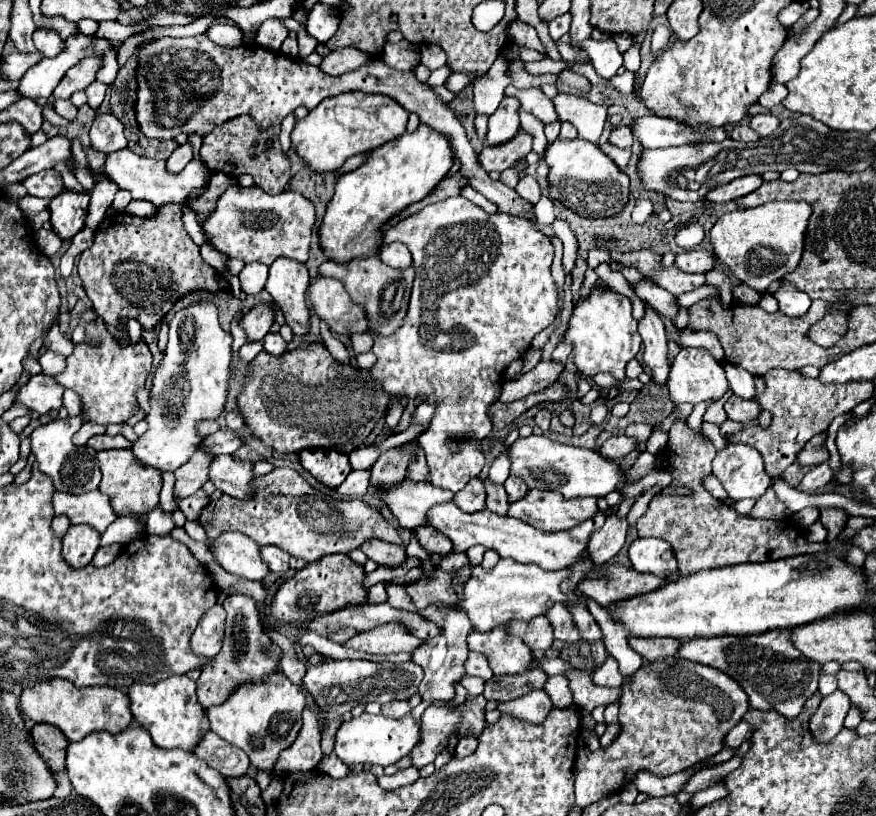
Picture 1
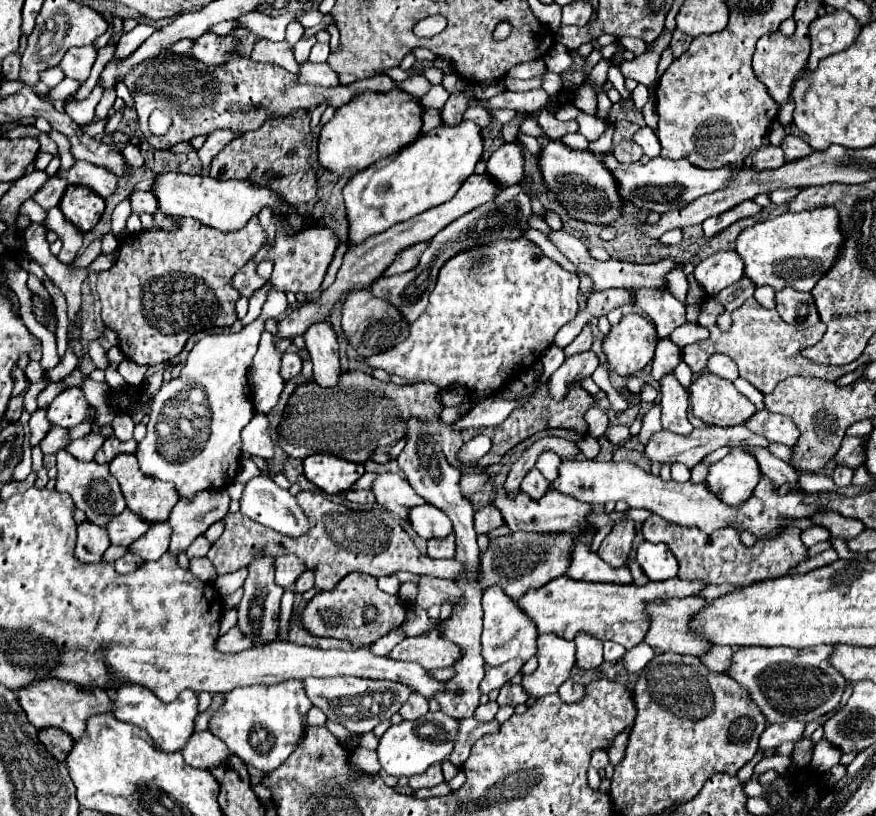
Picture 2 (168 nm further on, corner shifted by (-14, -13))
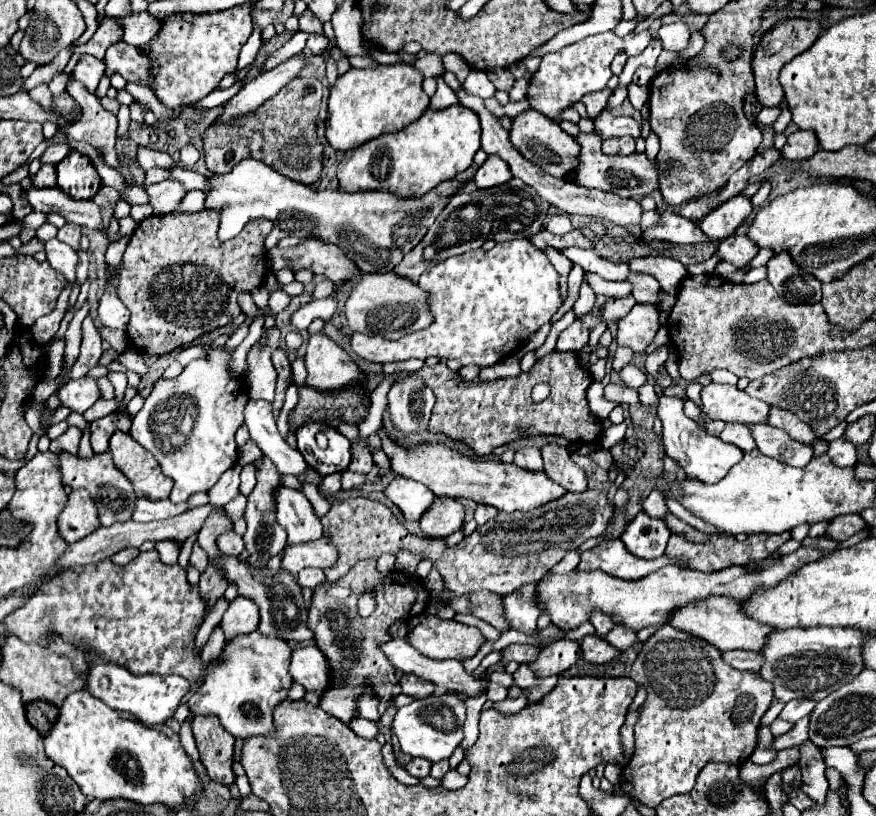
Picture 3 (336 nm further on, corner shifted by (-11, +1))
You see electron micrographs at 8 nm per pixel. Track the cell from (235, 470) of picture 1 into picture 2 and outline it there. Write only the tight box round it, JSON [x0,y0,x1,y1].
[239,476,307,536]

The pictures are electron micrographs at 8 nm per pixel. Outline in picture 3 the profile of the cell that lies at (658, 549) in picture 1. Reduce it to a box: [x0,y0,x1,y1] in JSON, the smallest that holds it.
[620,512,670,560]

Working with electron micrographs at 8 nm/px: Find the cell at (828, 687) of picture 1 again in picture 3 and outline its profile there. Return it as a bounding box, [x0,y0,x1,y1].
[749,747,777,765]

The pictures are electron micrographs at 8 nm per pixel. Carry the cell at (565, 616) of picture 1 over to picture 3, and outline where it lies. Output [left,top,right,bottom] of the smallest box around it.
[580,636,620,664]

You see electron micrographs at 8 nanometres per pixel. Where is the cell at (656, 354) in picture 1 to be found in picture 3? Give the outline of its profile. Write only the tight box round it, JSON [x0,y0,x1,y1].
[658,396,744,482]

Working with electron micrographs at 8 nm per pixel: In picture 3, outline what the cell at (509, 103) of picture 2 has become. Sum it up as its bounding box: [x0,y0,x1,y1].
[487,68,515,92]

